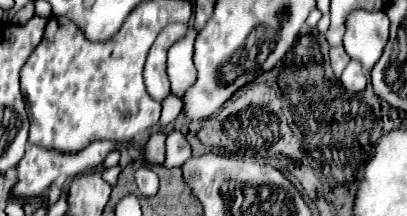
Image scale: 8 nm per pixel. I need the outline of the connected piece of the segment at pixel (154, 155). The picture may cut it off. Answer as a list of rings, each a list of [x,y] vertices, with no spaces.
[[[152,132],[148,142],[144,144],[144,158],[150,164],[164,164],[166,160],[166,134]]]

